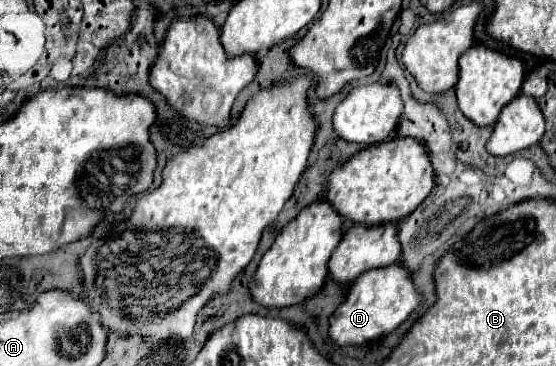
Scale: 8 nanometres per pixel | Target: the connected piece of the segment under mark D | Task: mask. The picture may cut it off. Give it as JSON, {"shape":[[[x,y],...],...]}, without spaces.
{"shape":[[[402,263],[370,269],[354,281],[346,295],[346,301],[336,309],[336,315],[330,319],[330,337],[338,345],[370,343],[400,327],[420,305],[422,295],[416,289],[410,271],[406,271]]]}

